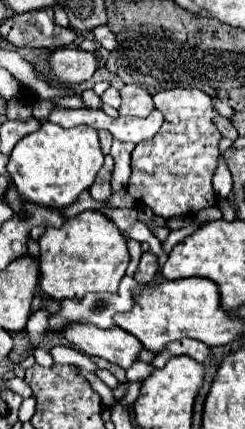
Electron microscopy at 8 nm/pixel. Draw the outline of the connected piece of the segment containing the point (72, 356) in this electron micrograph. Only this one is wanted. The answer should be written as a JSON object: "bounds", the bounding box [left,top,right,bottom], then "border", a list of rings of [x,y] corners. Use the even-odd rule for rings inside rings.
{"bounds":[52,346,98,372],"border":[[[54,346],[52,350],[52,358],[56,364],[74,364],[74,366],[80,366],[80,368],[86,368],[88,372],[96,372],[98,366],[84,354],[72,350],[72,348],[66,348],[66,346]]]}

